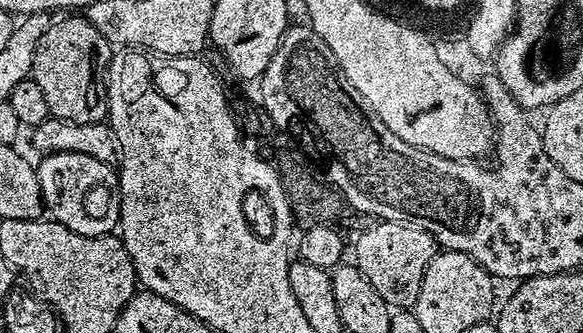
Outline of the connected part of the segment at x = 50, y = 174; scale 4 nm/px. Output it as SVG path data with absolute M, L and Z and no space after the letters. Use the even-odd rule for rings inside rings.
M52 152L39 159L36 170L49 218L81 235L109 235L119 226L122 198L113 166L80 152Z

